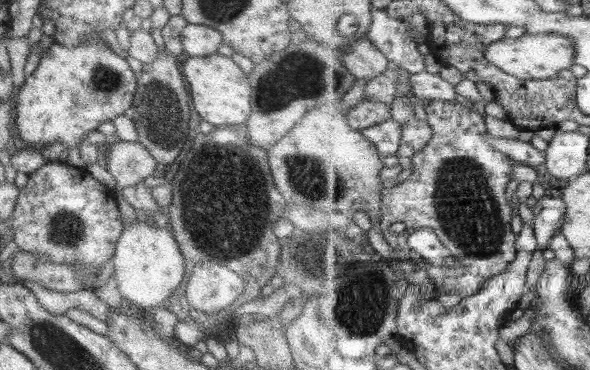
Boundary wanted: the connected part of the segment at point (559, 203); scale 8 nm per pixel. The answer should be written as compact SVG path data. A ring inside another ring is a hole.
M556 191L537 200L534 208L533 228L538 238L538 248L550 248L551 239L560 232L567 214L566 202Z

